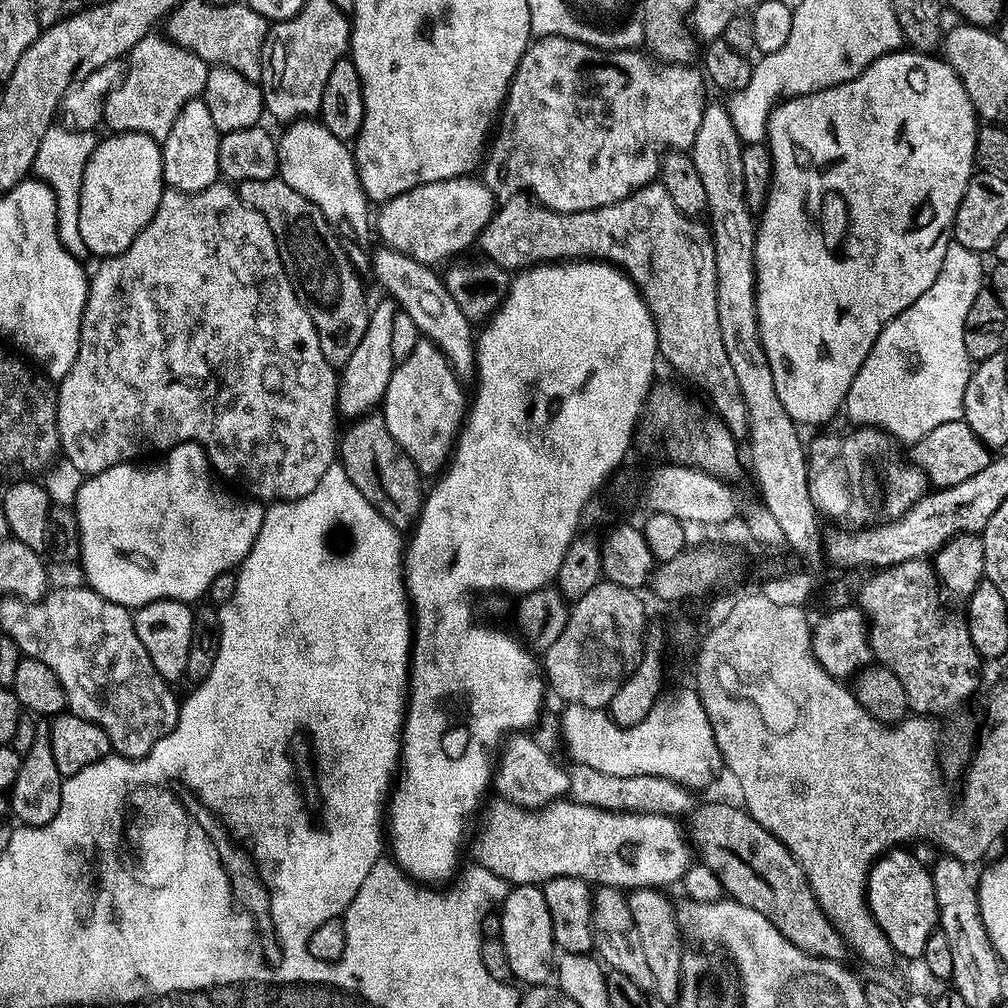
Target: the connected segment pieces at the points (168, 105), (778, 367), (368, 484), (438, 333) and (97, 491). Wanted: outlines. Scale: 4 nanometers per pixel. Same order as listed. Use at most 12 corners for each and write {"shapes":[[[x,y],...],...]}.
{"shapes":[[[167,35],[128,53],[103,123],[163,142],[210,65]],[[887,52],[768,113],[756,309],[824,424],[942,270],[978,117]],[[381,413],[355,419],[340,463],[397,531],[409,531],[424,478]],[[387,246],[370,272],[457,376],[476,371],[474,324],[435,267]],[[191,440],[110,466],[74,505],[87,587],[193,602],[265,505]]]}

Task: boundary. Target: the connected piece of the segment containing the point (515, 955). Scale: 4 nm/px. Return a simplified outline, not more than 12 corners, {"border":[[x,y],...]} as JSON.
{"border":[[518,884],[499,905],[513,977],[549,983],[557,951],[543,887]]}

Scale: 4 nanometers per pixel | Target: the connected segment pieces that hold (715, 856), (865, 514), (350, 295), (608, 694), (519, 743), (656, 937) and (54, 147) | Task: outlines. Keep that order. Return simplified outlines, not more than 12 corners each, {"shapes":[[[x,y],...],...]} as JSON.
{"shapes":[[[697,803],[686,835],[731,899],[798,950],[845,959],[802,866],[747,810]],[[881,428],[807,445],[810,498],[844,530],[929,491]],[[276,176],[241,180],[326,362],[366,334],[361,273],[322,210]],[[601,582],[542,653],[568,704],[607,709],[644,657],[644,604]],[[532,734],[505,739],[494,788],[519,808],[544,808],[570,776]],[[658,888],[627,898],[651,991],[675,1005],[680,993],[682,929]],[[53,126],[32,163],[54,190],[62,246],[89,255],[78,206],[97,133]]]}

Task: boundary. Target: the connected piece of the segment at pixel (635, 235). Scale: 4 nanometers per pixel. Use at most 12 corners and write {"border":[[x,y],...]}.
{"border":[[659,182],[581,212],[507,197],[478,248],[507,270],[615,264],[659,355],[732,436],[712,234]]}

